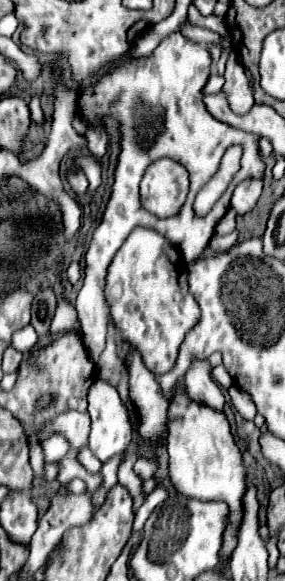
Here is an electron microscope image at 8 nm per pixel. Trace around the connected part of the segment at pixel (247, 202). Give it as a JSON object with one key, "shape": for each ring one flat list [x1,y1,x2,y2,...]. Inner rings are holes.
{"shape":[[258,178,242,180,242,182,234,188,232,208,242,216,242,214,250,212,250,210,256,206,260,194,262,194,262,180,258,180]]}

